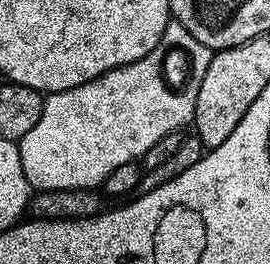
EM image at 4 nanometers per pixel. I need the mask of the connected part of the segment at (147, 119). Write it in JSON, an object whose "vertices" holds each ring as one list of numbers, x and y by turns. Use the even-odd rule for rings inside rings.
{"vertices":[[171,21,168,28,164,28,164,36,160,36,160,44,156,44,156,48,152,48,152,52,148,52,148,56,144,56,140,60,136,60,132,64,124,64,120,68,112,68,108,72,104,72,104,76,96,76,96,80,88,80,88,84,80,84,76,88,68,88,64,92,56,92,55,94,45,95,42,103,42,111,40,112,40,120,36,120,36,125,32,128,32,132,24,132,22,138,17,139,18,151,20,152,20,164,24,168,24,176,28,180,28,184,35,191,45,192,47,190,94,190,101,187,110,172,122,164,129,162,137,163,149,148,159,143,168,133,176,133,183,128,189,127,194,121,194,98,199,94,200,80,204,78,204,73,208,70,208,64,211,63,214,52,202,44,190,32,188,28,184,28,179,22],[166,50,183,50,190,58,190,76,188,83,185,84,182,94,178,90,173,90,166,83,166,78,162,75,162,61,166,58]]}

